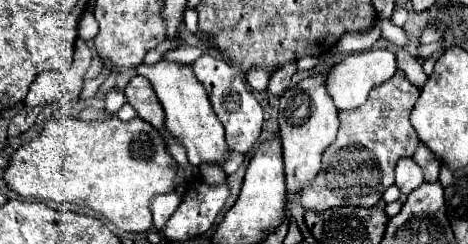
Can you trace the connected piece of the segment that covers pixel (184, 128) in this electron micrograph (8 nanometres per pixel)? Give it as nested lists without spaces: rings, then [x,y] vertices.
[[[158,61],[154,65],[138,65],[138,75],[146,75],[160,99],[160,103],[166,107],[166,129],[168,133],[186,149],[188,161],[196,167],[200,163],[212,163],[220,169],[224,169],[228,155],[232,153],[228,145],[224,143],[224,129],[218,121],[218,117],[212,111],[212,105],[208,101],[208,95],[202,87],[202,83],[194,77],[194,73],[188,69],[188,65],[182,63],[168,63]]]

